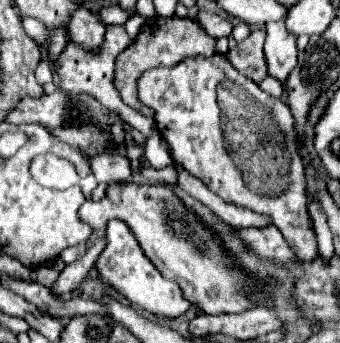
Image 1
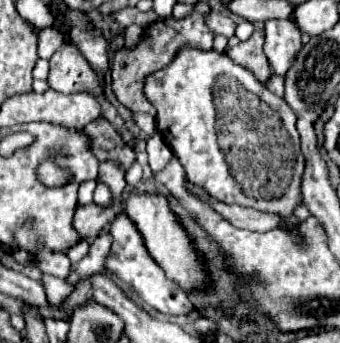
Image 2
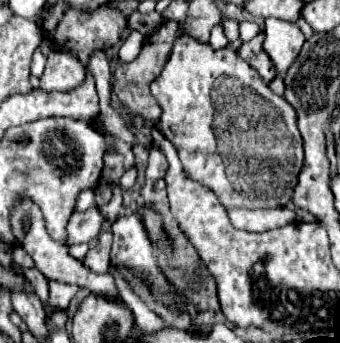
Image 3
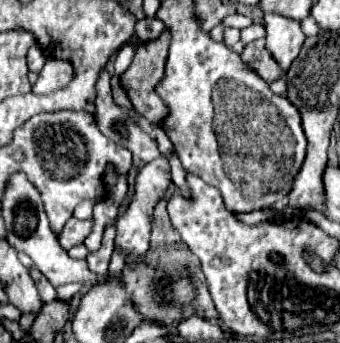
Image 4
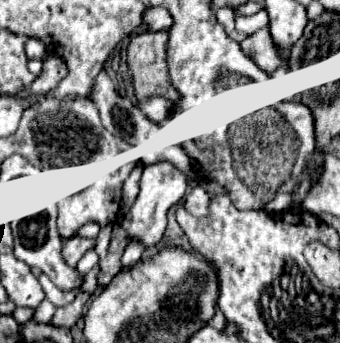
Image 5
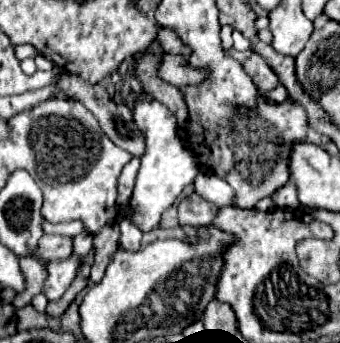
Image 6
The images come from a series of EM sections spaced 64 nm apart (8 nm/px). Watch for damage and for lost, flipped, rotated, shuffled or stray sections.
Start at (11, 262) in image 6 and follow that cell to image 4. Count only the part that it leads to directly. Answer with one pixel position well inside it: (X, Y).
(20, 289)

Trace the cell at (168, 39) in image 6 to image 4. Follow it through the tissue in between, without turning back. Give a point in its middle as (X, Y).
(148, 29)

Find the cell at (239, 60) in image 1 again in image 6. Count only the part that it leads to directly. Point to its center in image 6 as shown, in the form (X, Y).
(264, 78)

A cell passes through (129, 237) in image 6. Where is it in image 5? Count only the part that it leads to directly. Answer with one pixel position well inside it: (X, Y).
(134, 251)

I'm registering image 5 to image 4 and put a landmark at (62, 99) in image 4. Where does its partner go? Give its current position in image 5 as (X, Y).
(64, 92)

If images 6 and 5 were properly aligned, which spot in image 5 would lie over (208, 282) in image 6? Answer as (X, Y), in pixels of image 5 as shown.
(218, 290)

